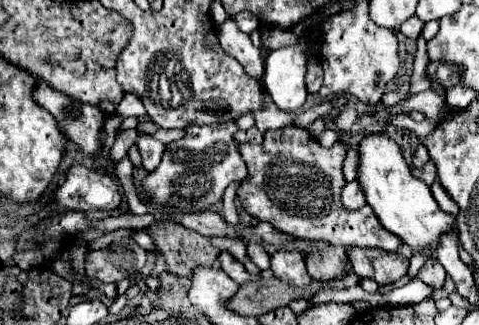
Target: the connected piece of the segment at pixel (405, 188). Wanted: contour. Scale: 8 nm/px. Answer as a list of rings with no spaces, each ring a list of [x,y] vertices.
[[[365,132],[357,146],[357,152],[357,182],[363,186],[367,204],[373,208],[379,222],[413,250],[431,246],[431,250],[435,252],[439,236],[453,226],[453,218],[441,212],[429,186],[411,174],[411,168],[407,166],[397,142],[391,140],[385,132]]]

